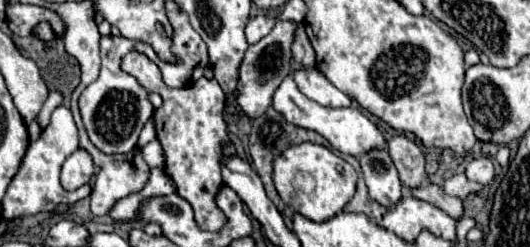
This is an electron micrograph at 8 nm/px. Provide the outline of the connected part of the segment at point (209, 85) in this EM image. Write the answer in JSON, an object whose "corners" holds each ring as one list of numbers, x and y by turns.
{"corners":[[132,51,130,55,136,55,138,65,124,65,122,69,128,75,136,77,136,81,142,87,156,91,164,99,162,107,154,111,156,137,162,143,166,157,164,171,174,181,176,193,192,205,196,223,206,231,220,231,228,223,228,217,224,217,224,211,216,205,216,193,224,187,222,181,224,159,236,155,234,143,230,141,228,135,228,125,224,121,224,103,226,103,224,91,220,89,216,79,206,77,200,77,192,85,170,89,162,81,162,73,156,63,152,63,146,55,136,51]]}

